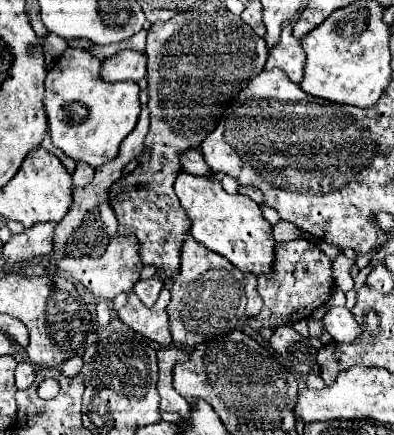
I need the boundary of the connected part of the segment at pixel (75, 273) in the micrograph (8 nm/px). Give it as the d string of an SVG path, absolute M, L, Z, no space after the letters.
M115 236L111 238L107 250L99 256L99 258L89 258L89 256L81 256L81 258L61 258L57 260L57 264L53 266L53 270L61 270L65 272L71 280L77 280L83 286L91 286L89 292L93 296L97 296L99 300L113 300L119 292L129 292L135 282L141 278L141 270L143 270L143 262L137 254L139 242L135 236Z

